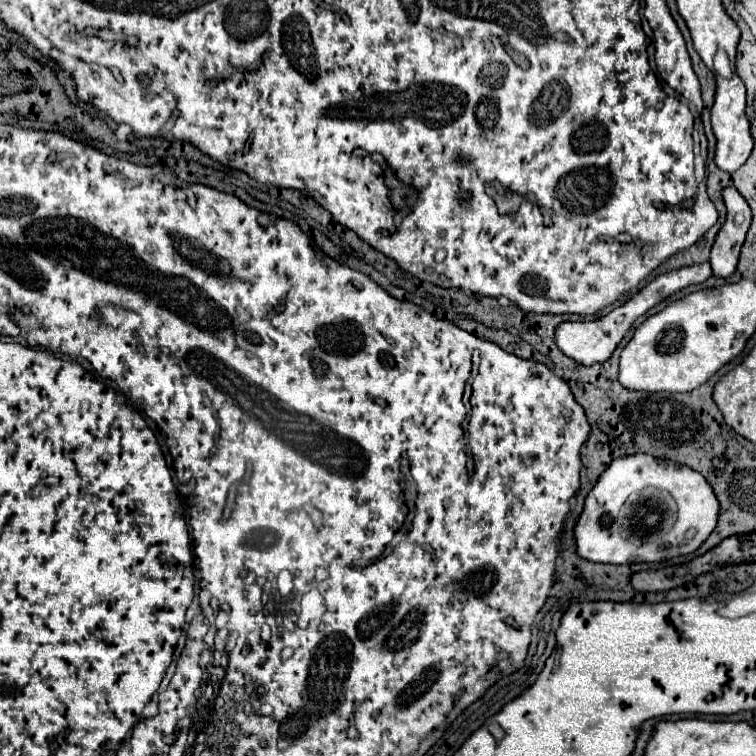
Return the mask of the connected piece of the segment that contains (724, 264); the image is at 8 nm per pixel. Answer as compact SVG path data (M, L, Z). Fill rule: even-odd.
M725 188L723 200L727 208L727 220L717 232L717 238L709 256L713 276L717 278L727 278L735 272L739 250L743 246L745 234L751 224L751 210L745 198L735 188Z

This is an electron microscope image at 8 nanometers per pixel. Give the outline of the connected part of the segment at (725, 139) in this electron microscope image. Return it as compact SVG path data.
M737 80L737 88L727 88L727 82L717 82L715 102L711 108L711 126L717 138L715 164L725 172L735 172L745 164L753 150L753 138L749 132L749 122L745 118L745 84Z

